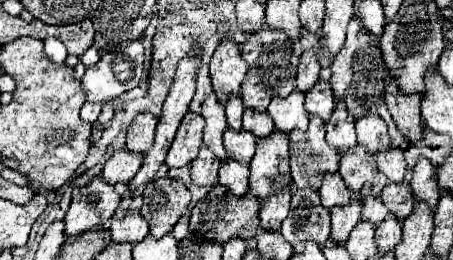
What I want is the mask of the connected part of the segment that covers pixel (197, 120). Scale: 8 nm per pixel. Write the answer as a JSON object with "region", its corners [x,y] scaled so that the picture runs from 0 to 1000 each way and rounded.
{"region":[[[413,435],[391,496],[391,519],[373,565],[364,627],[373,642],[408,642],[426,612],[435,612],[439,565],[444,565],[444,527],[448,527],[448,488],[453,458],[435,435]]]}

